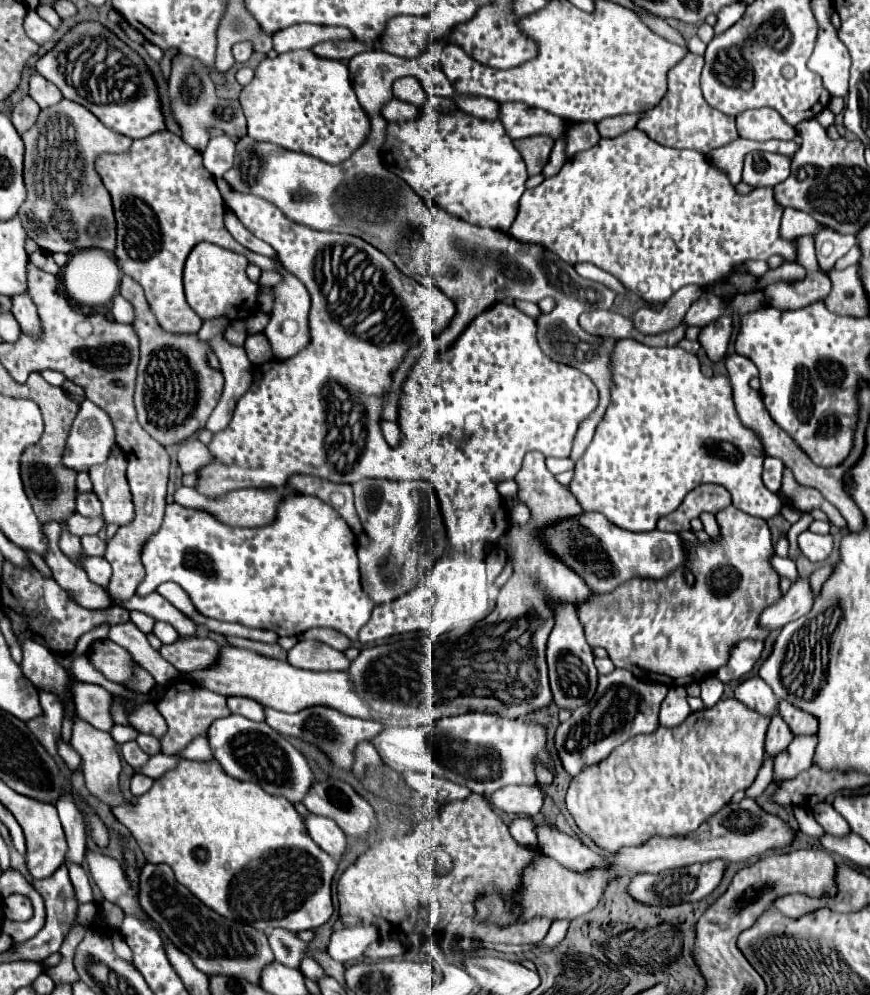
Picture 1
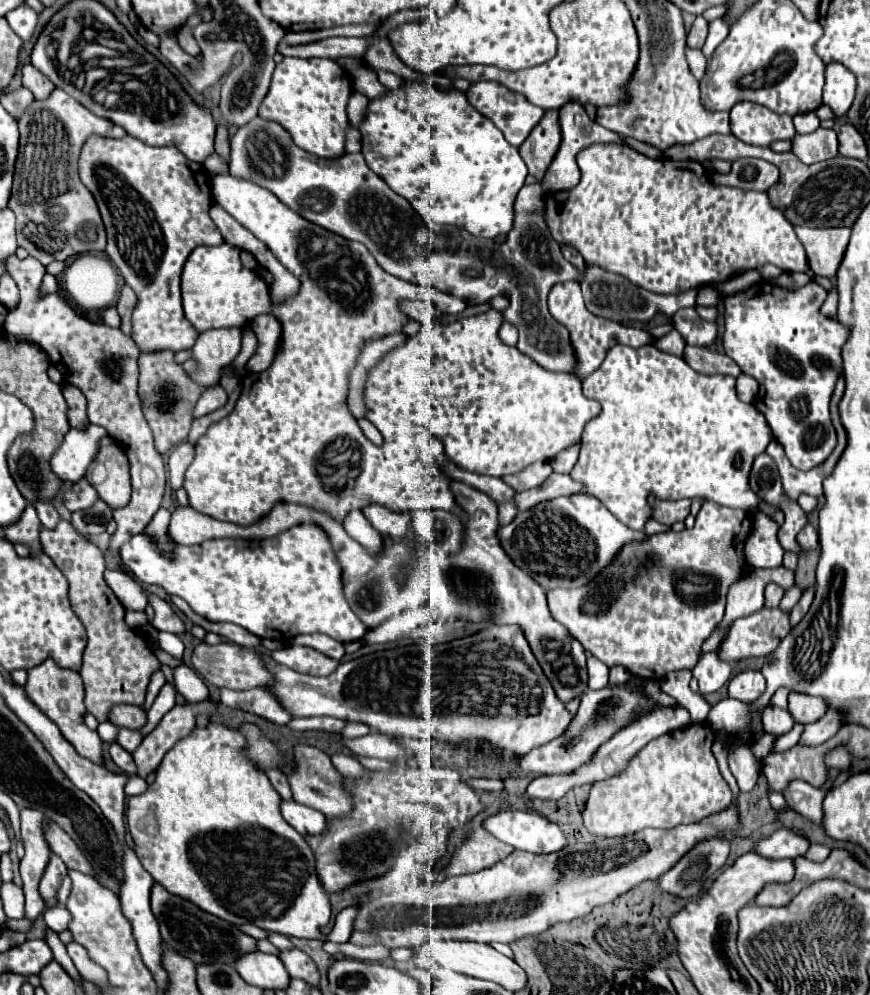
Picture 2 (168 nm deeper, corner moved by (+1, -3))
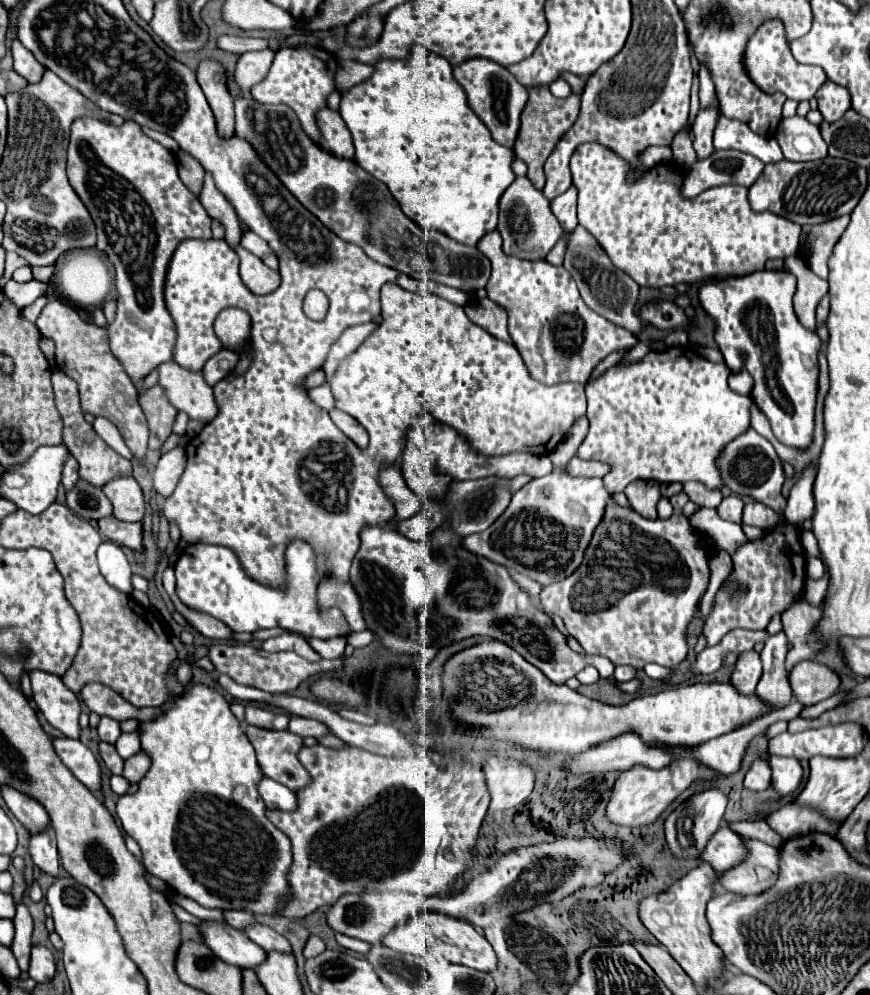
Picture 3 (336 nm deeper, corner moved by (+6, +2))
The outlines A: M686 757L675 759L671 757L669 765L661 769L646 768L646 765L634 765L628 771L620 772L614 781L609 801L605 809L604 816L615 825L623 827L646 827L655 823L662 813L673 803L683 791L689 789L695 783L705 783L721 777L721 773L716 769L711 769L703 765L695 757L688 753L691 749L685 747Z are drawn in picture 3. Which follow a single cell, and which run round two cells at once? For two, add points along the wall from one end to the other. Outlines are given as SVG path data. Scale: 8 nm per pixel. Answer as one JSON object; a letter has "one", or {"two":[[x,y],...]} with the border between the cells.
{"A":"one"}

